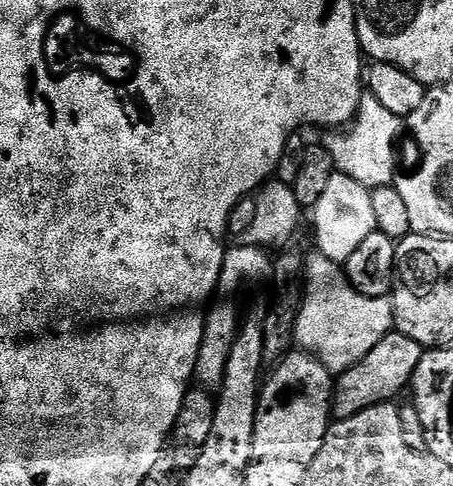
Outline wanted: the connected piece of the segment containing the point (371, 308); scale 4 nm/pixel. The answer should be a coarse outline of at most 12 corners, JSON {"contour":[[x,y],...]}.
{"contour":[[321,254],[304,264],[299,349],[347,372],[394,328]]}

